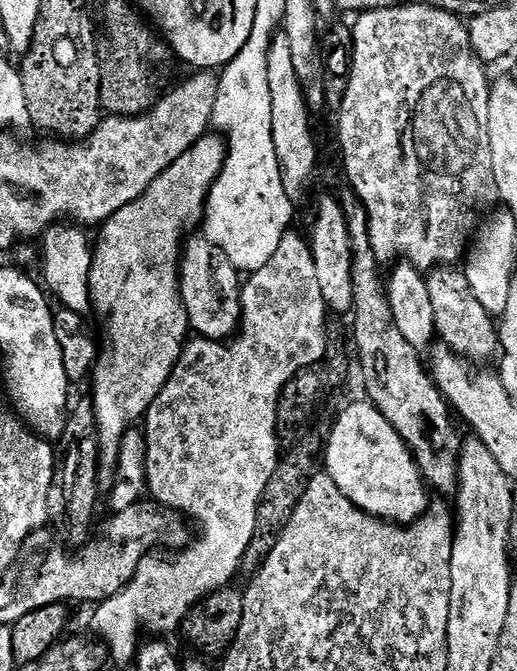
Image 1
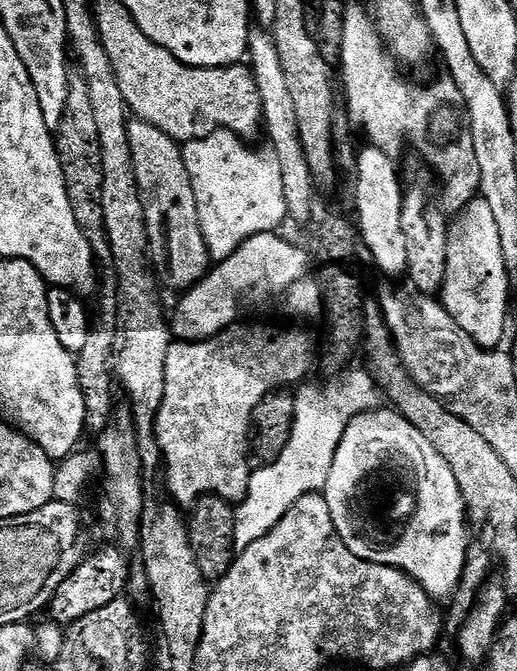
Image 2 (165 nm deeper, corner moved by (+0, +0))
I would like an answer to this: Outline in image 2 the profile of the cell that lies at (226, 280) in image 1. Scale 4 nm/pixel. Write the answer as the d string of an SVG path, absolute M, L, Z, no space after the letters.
M135 118L129 119L128 137L132 169L136 171L136 185L141 190L145 205L168 204L164 208L164 224L168 227L168 237L164 240L168 247L168 280L179 290L190 289L210 271L210 244L202 227L200 204L192 189L192 176L186 170L181 145L162 134L162 130Z

